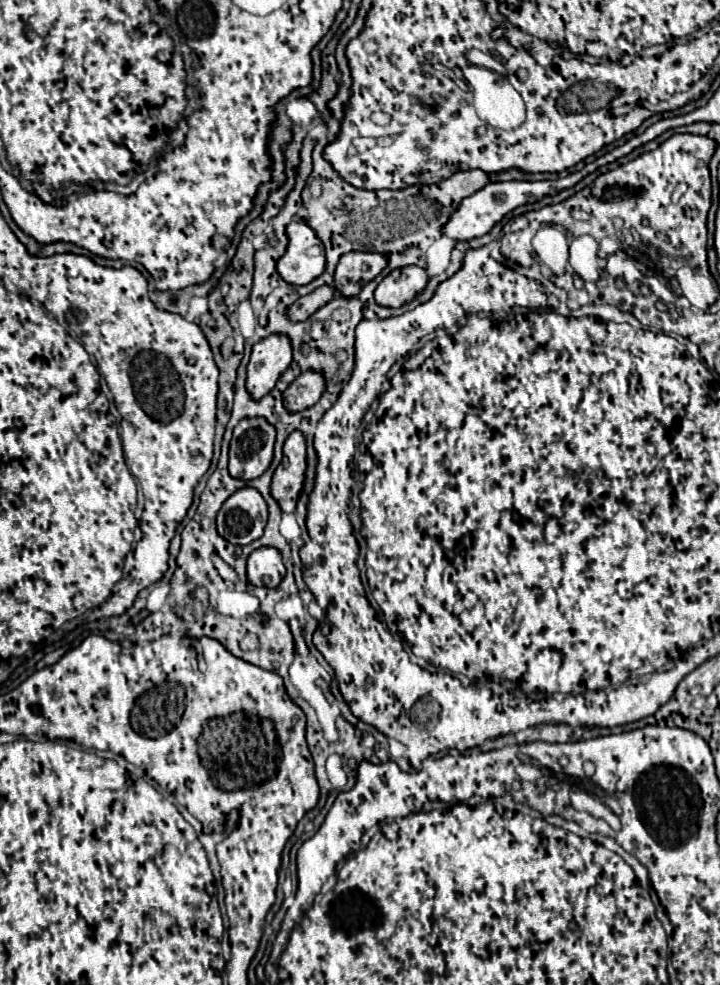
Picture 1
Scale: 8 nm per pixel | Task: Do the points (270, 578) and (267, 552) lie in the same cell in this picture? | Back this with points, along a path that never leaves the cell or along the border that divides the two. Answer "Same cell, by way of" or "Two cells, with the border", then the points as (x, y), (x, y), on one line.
Same cell, by way of (274, 577)

